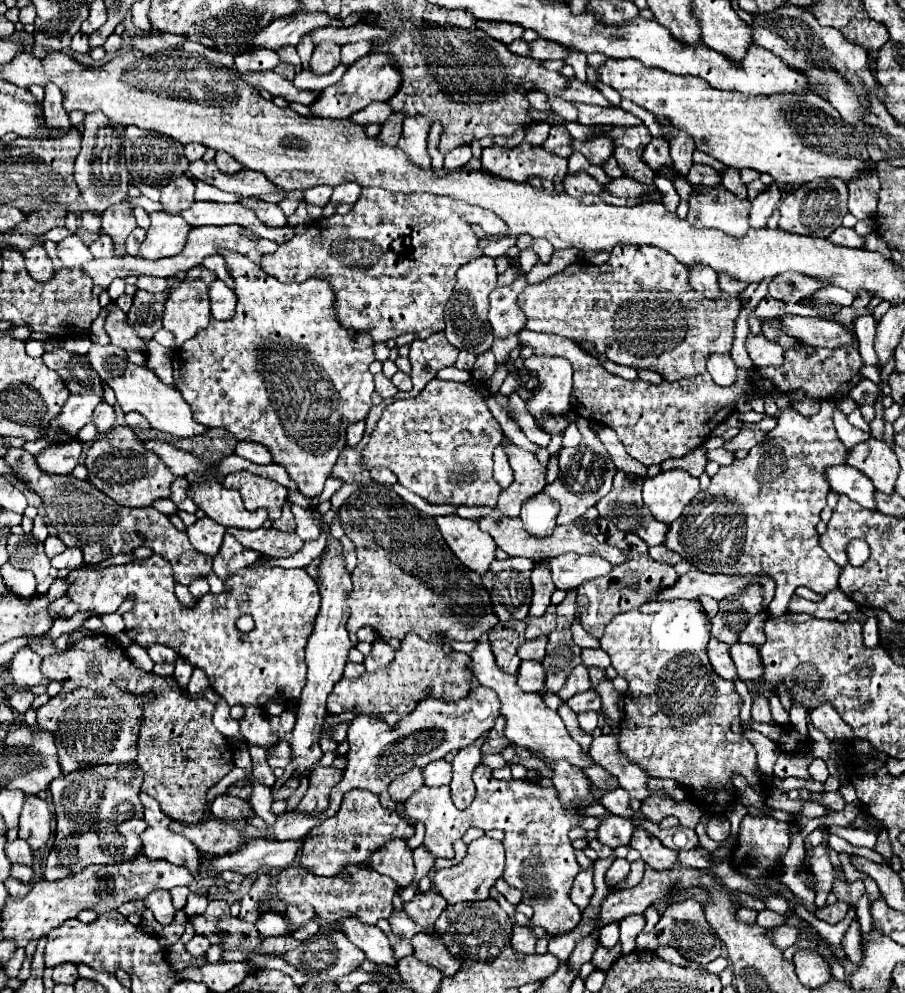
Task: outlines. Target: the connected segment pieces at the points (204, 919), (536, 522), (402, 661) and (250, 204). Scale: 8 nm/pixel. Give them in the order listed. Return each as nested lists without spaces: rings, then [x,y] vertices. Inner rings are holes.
[[[210,900],[206,912],[190,916],[188,922],[194,926],[196,932],[204,934],[204,938],[208,938],[210,944],[222,946],[224,952],[238,950],[246,956],[246,962],[250,962],[254,956],[262,956],[258,952],[262,940],[258,936],[256,926],[232,916],[226,900]]]
[[[538,494],[530,498],[528,502],[524,502],[520,520],[524,522],[524,528],[530,534],[544,538],[552,534],[552,530],[556,528],[556,514],[558,514],[558,502],[554,502],[552,498],[544,494]]]
[[[408,634],[402,640],[402,648],[396,652],[396,658],[390,666],[376,670],[374,674],[362,674],[360,678],[346,680],[342,678],[336,684],[336,690],[328,696],[328,712],[340,714],[354,710],[356,714],[370,714],[370,718],[384,718],[390,726],[396,726],[400,718],[406,718],[420,698],[444,698],[446,702],[458,702],[466,698],[472,682],[470,658],[464,652],[444,654],[440,646],[420,640],[416,634]]]
[[[242,196],[240,204],[244,204],[246,208],[254,210],[254,214],[262,220],[262,224],[266,226],[286,226],[286,216],[284,212],[278,208],[278,204],[270,204],[264,202],[260,198],[252,198],[252,196]]]

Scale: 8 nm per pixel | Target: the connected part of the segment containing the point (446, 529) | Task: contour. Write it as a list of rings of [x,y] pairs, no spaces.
[[[436,516],[436,524],[454,556],[478,574],[486,574],[496,558],[496,542],[474,520],[460,516]]]

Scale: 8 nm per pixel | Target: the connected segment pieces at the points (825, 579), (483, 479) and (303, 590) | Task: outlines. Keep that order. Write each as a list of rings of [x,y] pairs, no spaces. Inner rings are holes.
[[[774,394],[773,399],[780,410],[774,430],[766,432],[764,442],[756,444],[748,452],[746,460],[736,460],[736,464],[718,470],[710,488],[706,492],[698,492],[684,508],[682,516],[668,526],[670,530],[664,546],[708,574],[768,574],[776,582],[776,596],[768,606],[768,614],[780,616],[786,612],[798,586],[806,586],[820,596],[838,588],[840,566],[834,564],[820,548],[816,524],[820,522],[820,512],[826,506],[826,494],[830,490],[824,470],[826,466],[844,464],[848,450],[836,436],[836,428],[832,424],[832,402],[822,402],[820,412],[814,416],[802,416],[792,408],[786,394]]]
[[[434,378],[416,398],[392,402],[370,434],[364,464],[390,468],[404,488],[430,504],[494,508],[502,488],[492,476],[492,450],[504,434],[476,384]]]
[[[150,556],[146,560],[134,560],[122,566],[108,566],[102,572],[92,570],[72,570],[66,576],[68,590],[66,598],[80,606],[80,610],[94,612],[96,616],[102,614],[114,614],[118,610],[118,604],[124,600],[124,596],[134,596],[134,608],[124,618],[124,632],[126,636],[140,644],[142,648],[148,648],[152,644],[164,644],[176,650],[182,658],[186,658],[194,668],[202,668],[210,680],[210,686],[230,704],[244,704],[245,714],[240,719],[240,732],[248,744],[260,744],[271,746],[277,743],[278,737],[272,734],[268,724],[268,716],[259,703],[260,696],[268,698],[300,698],[300,690],[304,688],[304,674],[306,674],[306,662],[304,662],[304,646],[312,634],[312,622],[320,610],[320,594],[316,582],[306,574],[304,568],[286,570],[280,566],[268,566],[268,558],[258,558],[252,566],[246,566],[244,570],[232,574],[224,580],[224,592],[220,594],[204,594],[196,600],[194,606],[184,606],[174,594],[174,576],[172,566],[160,556]],[[242,614],[250,614],[256,622],[252,632],[240,632],[236,628],[236,620]]]

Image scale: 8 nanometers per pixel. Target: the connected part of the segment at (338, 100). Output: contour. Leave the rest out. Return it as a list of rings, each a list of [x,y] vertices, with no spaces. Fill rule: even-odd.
[[[368,54],[360,60],[356,60],[352,66],[348,66],[346,74],[340,82],[328,86],[320,92],[320,96],[310,104],[312,116],[320,118],[332,118],[332,120],[346,120],[354,112],[364,110],[374,100],[390,100],[396,90],[400,88],[400,74],[394,70],[394,62],[388,58],[388,54]]]

